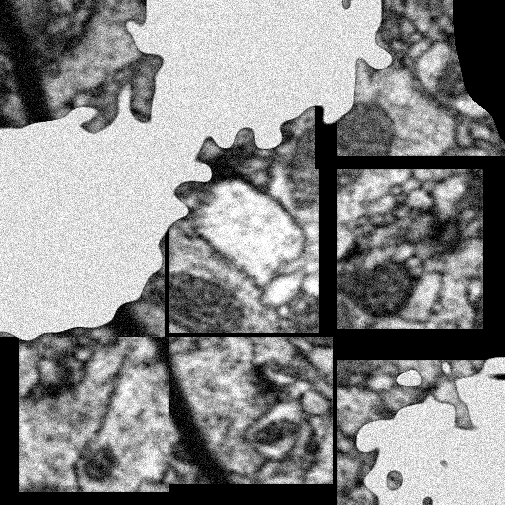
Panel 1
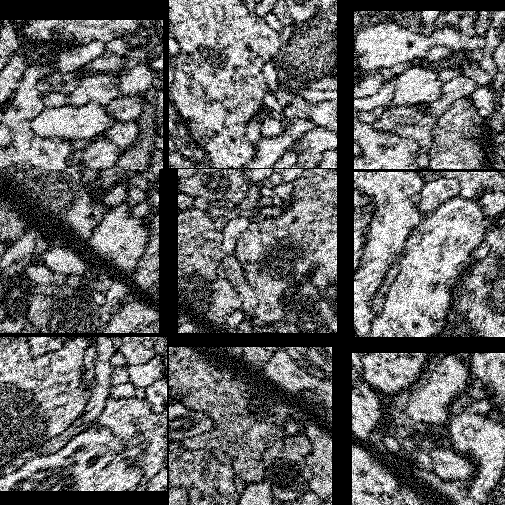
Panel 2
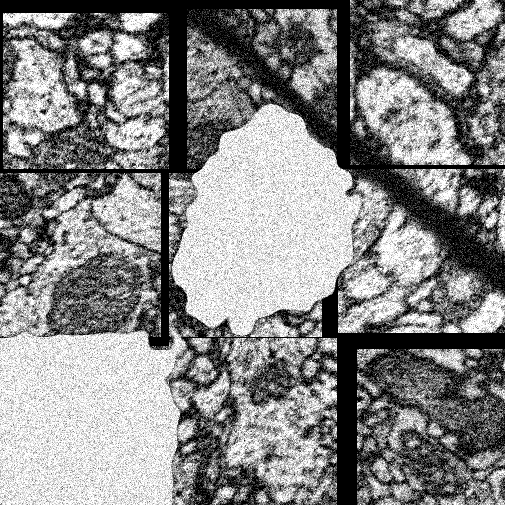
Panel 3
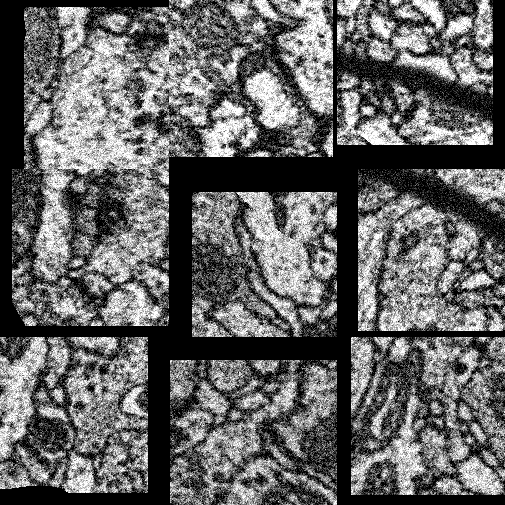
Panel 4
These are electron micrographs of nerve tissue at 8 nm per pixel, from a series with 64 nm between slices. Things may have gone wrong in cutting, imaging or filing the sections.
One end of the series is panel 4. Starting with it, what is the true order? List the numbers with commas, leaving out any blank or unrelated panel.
4, 2, 3, 1

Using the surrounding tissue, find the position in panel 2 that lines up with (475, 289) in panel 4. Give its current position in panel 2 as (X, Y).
(259, 208)

